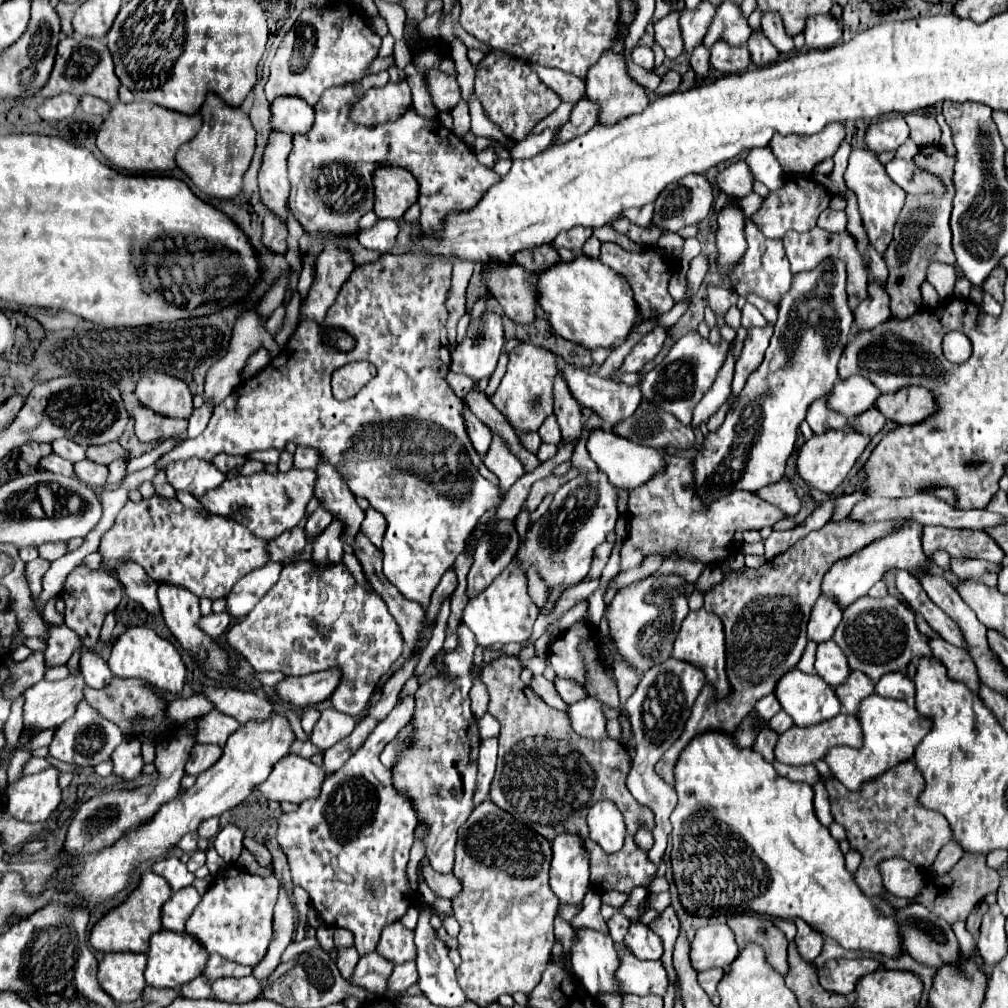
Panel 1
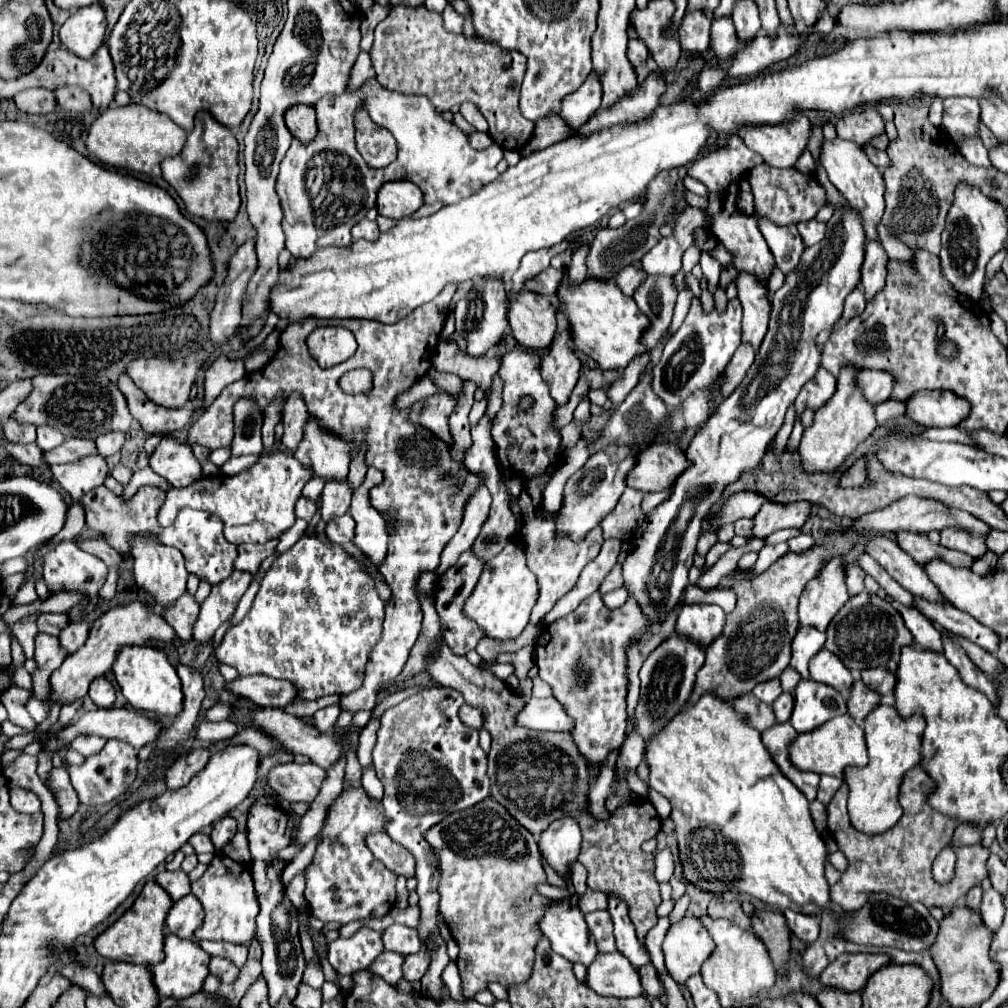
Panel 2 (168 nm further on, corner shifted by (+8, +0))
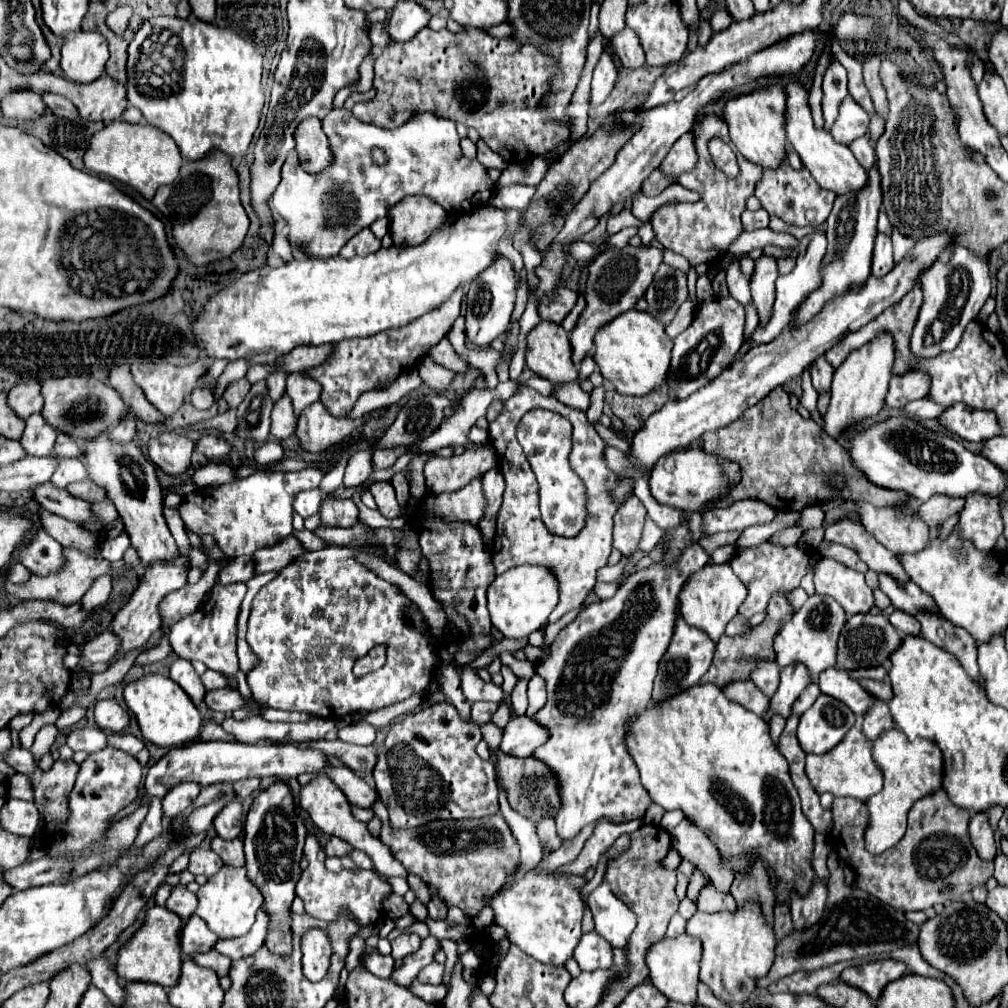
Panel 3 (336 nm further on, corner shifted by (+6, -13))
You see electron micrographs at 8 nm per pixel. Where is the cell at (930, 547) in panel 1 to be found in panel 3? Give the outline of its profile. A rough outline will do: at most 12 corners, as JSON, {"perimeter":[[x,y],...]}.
{"perimeter":[[969,495],[961,539],[991,551],[1003,533],[999,499]]}

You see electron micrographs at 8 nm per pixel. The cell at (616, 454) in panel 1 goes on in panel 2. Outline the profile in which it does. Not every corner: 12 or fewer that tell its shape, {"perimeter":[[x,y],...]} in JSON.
{"perimeter":[[655,442],[637,454],[627,486],[671,488],[689,466],[677,444]]}

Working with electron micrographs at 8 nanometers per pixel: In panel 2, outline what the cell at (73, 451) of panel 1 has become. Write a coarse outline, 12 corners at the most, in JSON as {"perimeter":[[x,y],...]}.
{"perimeter":[[53,426],[37,428],[41,450],[53,450],[63,442],[63,434]]}

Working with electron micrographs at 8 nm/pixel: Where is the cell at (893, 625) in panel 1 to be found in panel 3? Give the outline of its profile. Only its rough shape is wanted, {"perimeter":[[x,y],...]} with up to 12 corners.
{"perimeter":[[887,615],[847,619],[837,667],[871,669],[889,663],[901,635]]}

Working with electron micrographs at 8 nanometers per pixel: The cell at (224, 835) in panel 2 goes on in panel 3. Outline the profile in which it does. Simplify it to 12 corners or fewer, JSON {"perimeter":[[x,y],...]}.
{"perimeter":[[229,803],[215,819],[221,839],[241,833],[241,803]]}

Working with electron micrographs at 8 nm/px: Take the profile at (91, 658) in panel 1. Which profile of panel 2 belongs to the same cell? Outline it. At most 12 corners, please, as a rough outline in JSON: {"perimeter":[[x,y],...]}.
{"perimeter":[[99,676],[89,696],[99,708],[115,704],[115,688]]}

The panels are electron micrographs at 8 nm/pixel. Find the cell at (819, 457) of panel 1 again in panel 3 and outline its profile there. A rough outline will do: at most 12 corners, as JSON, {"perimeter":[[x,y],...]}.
{"perimeter":[[881,333],[835,369],[823,431],[883,409],[893,339]]}

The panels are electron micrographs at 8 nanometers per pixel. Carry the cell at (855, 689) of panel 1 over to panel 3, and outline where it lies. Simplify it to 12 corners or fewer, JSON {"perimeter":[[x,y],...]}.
{"perimeter":[[875,699],[861,719],[869,741],[895,727],[889,705]]}

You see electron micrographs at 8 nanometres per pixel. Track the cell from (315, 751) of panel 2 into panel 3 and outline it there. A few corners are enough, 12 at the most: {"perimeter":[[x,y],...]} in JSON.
{"perimeter":[[345,765],[321,773],[345,793],[349,803],[373,805],[375,791]]}

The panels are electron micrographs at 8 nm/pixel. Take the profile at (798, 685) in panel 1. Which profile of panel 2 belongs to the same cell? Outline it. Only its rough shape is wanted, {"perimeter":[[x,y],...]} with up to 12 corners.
{"perimeter":[[801,680],[789,722],[799,734],[847,712],[845,696]]}

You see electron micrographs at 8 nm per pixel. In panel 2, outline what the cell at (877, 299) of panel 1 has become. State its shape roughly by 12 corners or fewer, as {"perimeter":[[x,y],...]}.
{"perimeter":[[871,240],[865,246],[861,286],[871,300],[887,276],[887,252]]}

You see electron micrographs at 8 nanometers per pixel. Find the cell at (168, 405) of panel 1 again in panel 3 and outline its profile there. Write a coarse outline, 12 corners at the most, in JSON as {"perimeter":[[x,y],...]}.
{"perimeter":[[205,359],[185,367],[131,365],[147,401],[165,417],[203,381]]}

